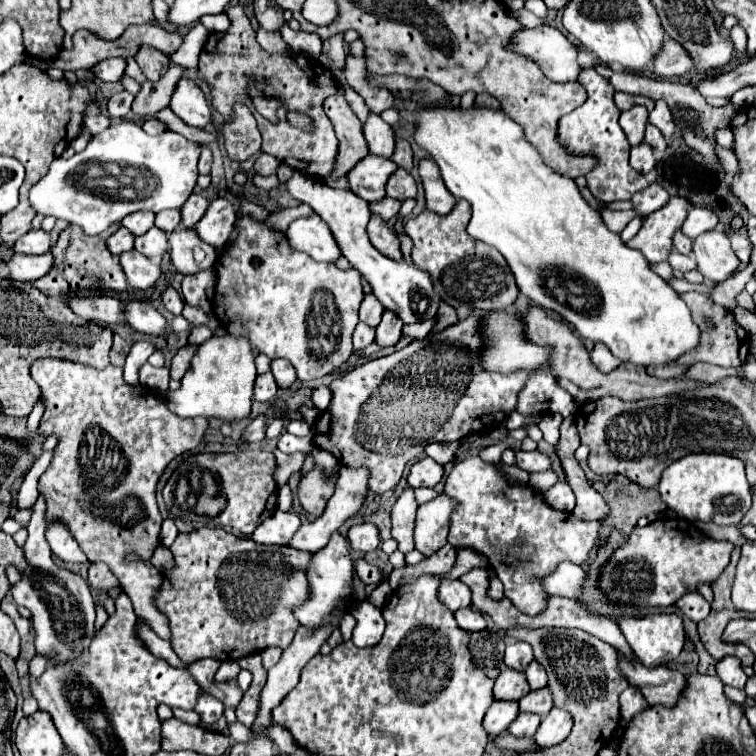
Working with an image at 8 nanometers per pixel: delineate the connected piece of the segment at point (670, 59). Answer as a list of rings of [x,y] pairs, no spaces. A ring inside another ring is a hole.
[[[666,36],[660,54],[654,58],[652,72],[660,78],[678,78],[688,70],[692,70],[692,64],[690,58],[686,56],[686,50],[682,48],[682,44]]]

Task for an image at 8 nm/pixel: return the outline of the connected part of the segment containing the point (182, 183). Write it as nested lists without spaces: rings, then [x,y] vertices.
[[[120,120],[114,122],[108,130],[92,136],[88,146],[72,158],[56,158],[48,174],[30,188],[30,202],[38,214],[56,216],[60,220],[66,220],[68,224],[80,226],[86,234],[96,236],[104,232],[110,224],[120,222],[124,216],[138,210],[160,212],[168,208],[182,208],[182,204],[188,200],[196,186],[198,156],[200,146],[172,130],[164,130],[158,136],[150,136],[142,130],[140,124]]]

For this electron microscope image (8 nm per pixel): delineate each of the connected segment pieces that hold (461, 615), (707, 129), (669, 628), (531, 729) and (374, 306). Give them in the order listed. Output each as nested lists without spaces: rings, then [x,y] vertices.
[[[460,608],[458,612],[454,612],[456,616],[456,622],[460,628],[468,630],[468,632],[478,632],[478,630],[484,630],[486,628],[486,618],[482,612],[478,610],[472,610],[472,608]]]
[[[596,64],[594,66],[596,72],[606,78],[618,92],[628,92],[628,94],[640,94],[640,96],[646,96],[646,98],[652,98],[652,100],[666,100],[670,110],[674,112],[674,118],[676,118],[676,124],[682,132],[682,138],[684,142],[694,148],[696,152],[700,152],[702,156],[706,156],[706,160],[710,160],[712,164],[718,162],[716,154],[714,154],[714,130],[716,128],[728,128],[730,126],[730,120],[734,118],[734,112],[738,112],[738,106],[728,102],[726,106],[722,108],[714,108],[710,104],[706,104],[706,100],[702,98],[702,94],[690,86],[690,84],[680,84],[680,82],[668,82],[668,80],[652,80],[652,78],[646,78],[646,76],[638,76],[638,74],[632,74],[632,72],[614,72],[610,66],[606,64]]]
[[[646,614],[642,618],[626,616],[626,618],[620,618],[616,624],[622,630],[626,642],[630,644],[634,656],[648,668],[672,662],[684,648],[686,634],[684,634],[682,618],[678,614]]]
[[[520,712],[518,716],[516,716],[516,720],[510,724],[510,734],[512,736],[518,736],[518,738],[522,738],[522,736],[534,736],[536,734],[536,730],[538,730],[538,726],[540,726],[540,716],[538,714],[530,714],[530,712]]]
[[[368,292],[360,304],[360,320],[366,322],[368,326],[376,328],[380,324],[382,312],[384,312],[384,306],[378,302],[378,298],[372,292]]]

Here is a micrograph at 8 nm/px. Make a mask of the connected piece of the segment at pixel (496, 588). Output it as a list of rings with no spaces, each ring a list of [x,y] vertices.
[[[488,567],[487,568],[490,578],[490,586],[488,586],[488,598],[492,598],[492,600],[502,600],[504,598],[504,588],[502,588],[502,582],[494,576],[493,570]]]

